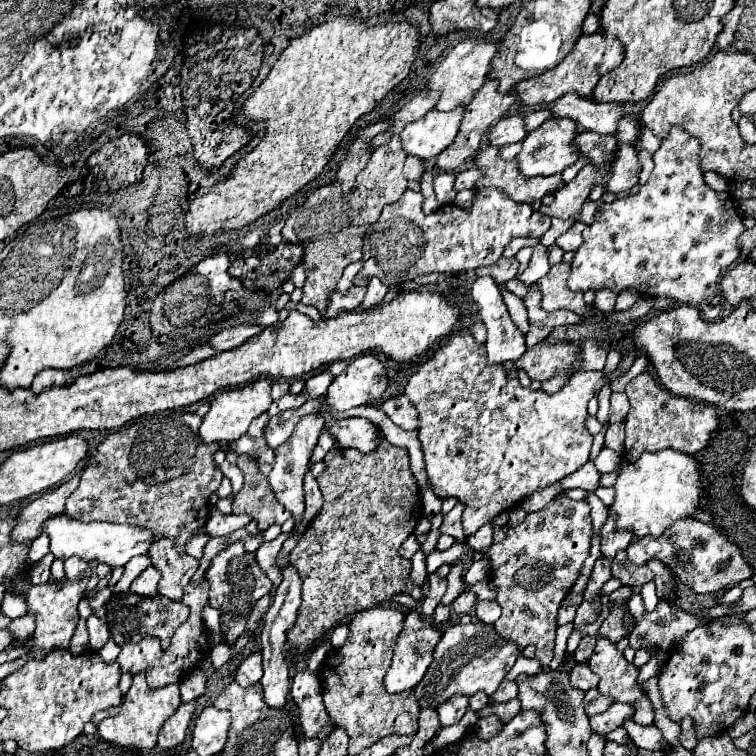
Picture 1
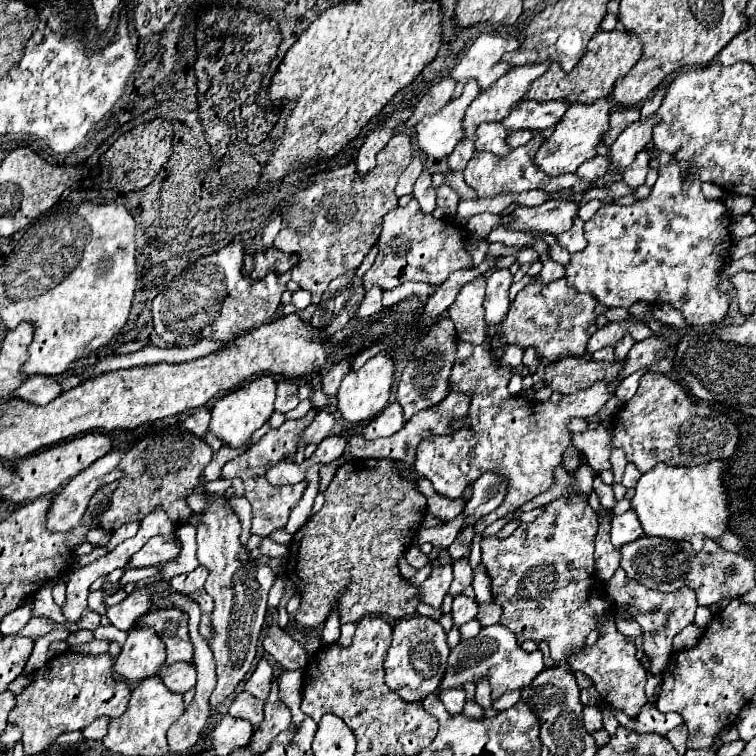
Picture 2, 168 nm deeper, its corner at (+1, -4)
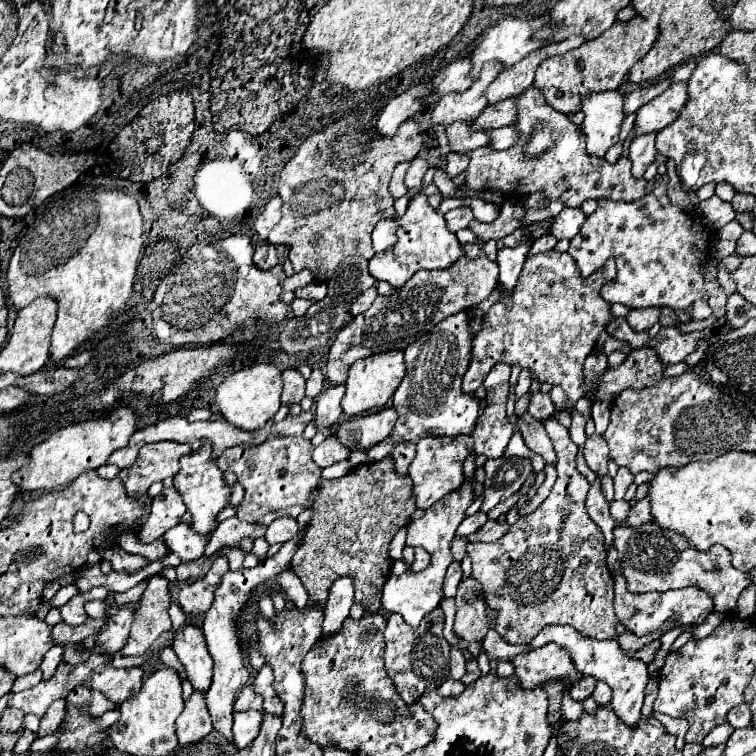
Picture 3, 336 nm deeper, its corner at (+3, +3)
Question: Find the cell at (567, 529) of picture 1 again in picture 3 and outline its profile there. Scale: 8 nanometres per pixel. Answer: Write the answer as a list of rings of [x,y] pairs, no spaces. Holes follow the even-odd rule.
[[[548,418],[544,426],[556,450],[558,480],[552,486],[550,496],[532,514],[514,522],[506,536],[492,544],[486,542],[468,544],[468,556],[472,558],[472,574],[484,586],[486,604],[496,612],[494,630],[510,644],[530,644],[532,638],[544,626],[550,624],[570,624],[586,638],[606,640],[616,634],[614,626],[618,624],[618,618],[614,616],[614,586],[610,570],[606,566],[604,536],[600,528],[590,520],[584,506],[590,484],[576,470],[578,446],[570,440],[568,428],[564,428],[554,418]]]

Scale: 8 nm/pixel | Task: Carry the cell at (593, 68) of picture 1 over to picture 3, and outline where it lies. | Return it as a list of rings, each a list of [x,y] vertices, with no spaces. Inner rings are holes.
[[[636,16],[630,22],[616,22],[602,36],[584,42],[580,48],[570,50],[562,56],[552,56],[540,64],[536,70],[534,86],[538,86],[558,112],[574,114],[582,110],[582,98],[586,94],[596,94],[604,90],[616,90],[622,78],[630,72],[636,60],[642,60],[658,38],[658,16],[642,18]]]

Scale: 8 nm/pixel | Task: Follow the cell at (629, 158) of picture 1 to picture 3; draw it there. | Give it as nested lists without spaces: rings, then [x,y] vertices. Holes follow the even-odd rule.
[[[646,134],[646,136],[636,136],[630,144],[630,154],[628,158],[632,160],[632,174],[634,178],[642,178],[646,168],[656,160],[656,146],[654,146],[656,134]]]

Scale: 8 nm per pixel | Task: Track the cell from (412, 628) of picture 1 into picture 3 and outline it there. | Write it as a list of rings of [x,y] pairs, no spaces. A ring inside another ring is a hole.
[[[440,606],[434,608],[430,614],[426,614],[420,626],[416,628],[408,626],[398,614],[392,614],[388,618],[388,626],[384,632],[386,636],[384,662],[396,692],[408,706],[418,702],[420,694],[426,688],[438,688],[438,684],[450,678],[450,644],[446,642],[442,628],[444,628],[444,612]]]

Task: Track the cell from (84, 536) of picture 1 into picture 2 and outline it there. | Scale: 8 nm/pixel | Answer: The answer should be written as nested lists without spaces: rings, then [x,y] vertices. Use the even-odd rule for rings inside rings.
[[[158,535],[158,537],[148,539],[148,543],[136,555],[132,555],[132,559],[128,559],[126,569],[160,565],[160,563],[166,563],[166,561],[174,559],[178,553],[180,553],[180,545],[176,543],[174,537]]]

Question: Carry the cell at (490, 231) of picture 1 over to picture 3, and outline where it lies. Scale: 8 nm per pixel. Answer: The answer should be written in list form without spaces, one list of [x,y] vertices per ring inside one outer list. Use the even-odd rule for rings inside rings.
[[[416,196],[410,200],[406,216],[402,218],[402,228],[398,230],[398,240],[394,246],[390,246],[384,252],[378,252],[370,260],[370,274],[376,280],[388,282],[392,288],[400,288],[406,280],[410,280],[418,270],[444,270],[452,266],[460,256],[464,256],[464,250],[456,238],[454,232],[446,228],[444,216],[438,214],[426,200],[426,196]]]

